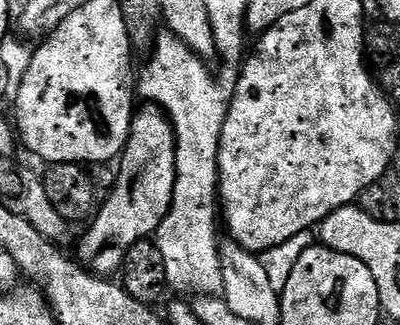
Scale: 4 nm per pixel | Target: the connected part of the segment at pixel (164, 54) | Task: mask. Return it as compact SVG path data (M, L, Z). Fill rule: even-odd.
M169 31L158 32L156 44L151 50L153 62L149 65L149 73L140 74L139 93L145 96L146 102L159 105L169 115L173 123L173 134L177 137L175 151L175 191L173 202L158 227L155 240L159 251L163 251L163 263L167 263L168 284L194 285L205 295L217 295L224 290L223 271L221 270L221 250L217 241L217 221L219 225L219 170L217 156L221 150L221 132L223 123L229 114L231 100L230 90L224 89L213 78L206 62L198 57L184 41Z

